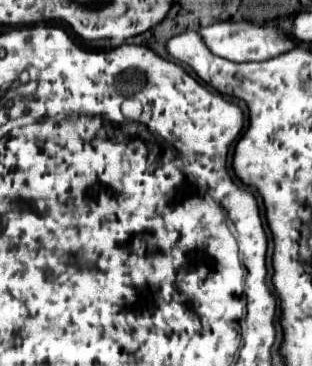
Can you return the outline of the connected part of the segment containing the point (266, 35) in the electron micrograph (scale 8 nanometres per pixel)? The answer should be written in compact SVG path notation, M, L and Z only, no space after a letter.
M224 21L224 23L214 23L210 27L204 27L200 31L204 43L208 45L208 49L218 55L218 57L224 57L228 61L234 61L234 63L246 63L246 61L264 61L264 59L272 59L276 55L282 55L290 49L296 47L294 39L278 29L278 27L258 27L258 25L252 25L252 23L230 23L230 21Z

